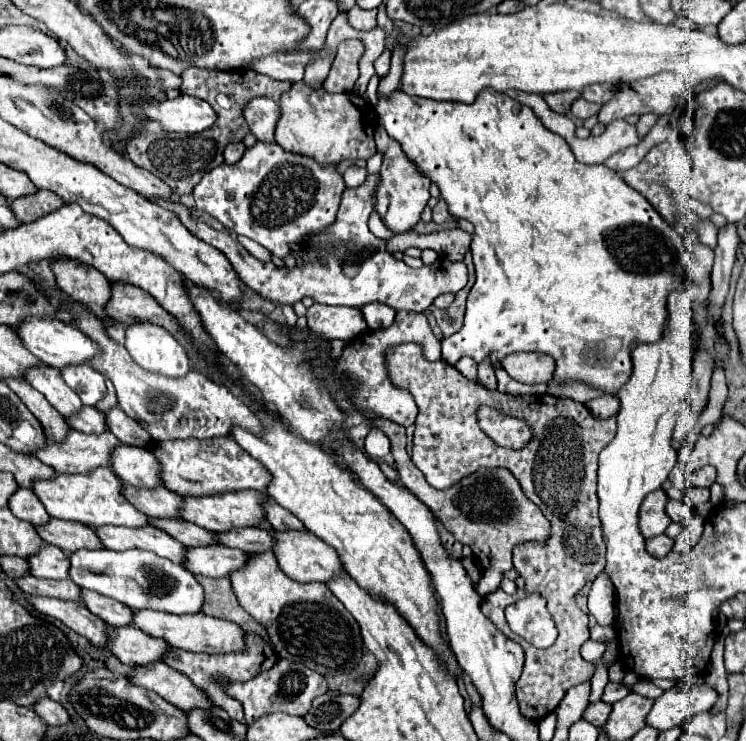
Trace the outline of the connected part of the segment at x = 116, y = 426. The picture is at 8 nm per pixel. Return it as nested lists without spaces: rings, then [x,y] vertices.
[[[111,408],[109,412],[105,412],[105,418],[107,418],[107,430],[113,432],[121,444],[129,444],[129,446],[139,446],[139,448],[145,448],[147,444],[151,444],[151,436],[147,434],[147,430],[127,418],[127,414],[123,414],[121,408]]]

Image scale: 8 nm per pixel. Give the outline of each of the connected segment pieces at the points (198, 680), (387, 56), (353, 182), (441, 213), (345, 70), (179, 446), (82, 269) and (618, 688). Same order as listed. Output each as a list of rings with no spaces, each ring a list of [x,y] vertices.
[[[245,632],[245,650],[243,652],[231,652],[231,654],[195,654],[195,652],[187,652],[187,650],[179,650],[179,648],[169,648],[163,654],[163,662],[167,666],[171,666],[173,670],[179,670],[181,674],[185,674],[193,682],[193,686],[199,686],[199,690],[203,690],[207,694],[207,698],[211,698],[211,702],[215,706],[223,708],[233,720],[243,722],[243,706],[237,700],[229,698],[217,684],[213,684],[211,676],[213,674],[223,674],[229,680],[251,680],[251,678],[255,678],[261,672],[261,666],[263,666],[263,662],[269,656],[273,656],[273,648],[261,636]]]
[[[385,50],[385,52],[375,60],[375,74],[379,76],[379,80],[387,76],[389,66],[391,66],[391,52],[389,52],[389,50]]]
[[[351,166],[351,168],[347,168],[347,170],[345,170],[345,174],[343,174],[347,188],[361,186],[361,184],[366,180],[366,177],[367,170],[365,170],[365,168],[361,168],[361,166]]]
[[[439,200],[437,206],[433,208],[433,222],[435,222],[435,224],[443,224],[449,216],[451,216],[451,214],[449,214],[449,210],[447,210],[445,200]]]
[[[345,40],[337,47],[337,56],[333,60],[331,72],[325,78],[323,88],[327,92],[353,92],[353,86],[359,76],[357,62],[363,56],[363,44],[360,40]]]
[[[219,436],[209,440],[171,440],[153,444],[155,458],[161,462],[163,486],[181,496],[211,496],[239,490],[265,490],[271,482],[271,474],[265,466],[251,458],[231,436]]]
[[[59,258],[59,262],[51,262],[51,270],[55,274],[57,286],[69,294],[75,302],[81,302],[89,308],[103,308],[111,298],[111,284],[99,270],[93,266],[83,266],[83,262],[67,262],[67,258]]]
[[[609,682],[609,684],[605,686],[605,690],[603,690],[601,700],[603,700],[603,702],[607,702],[607,704],[615,704],[617,700],[625,698],[627,694],[629,694],[629,688],[627,688],[625,684],[615,684],[615,682]]]

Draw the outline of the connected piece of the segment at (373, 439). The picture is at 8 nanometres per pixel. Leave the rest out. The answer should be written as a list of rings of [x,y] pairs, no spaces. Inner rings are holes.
[[[373,428],[365,440],[365,452],[371,456],[371,458],[383,458],[391,452],[391,444],[389,438],[379,430],[379,428]]]

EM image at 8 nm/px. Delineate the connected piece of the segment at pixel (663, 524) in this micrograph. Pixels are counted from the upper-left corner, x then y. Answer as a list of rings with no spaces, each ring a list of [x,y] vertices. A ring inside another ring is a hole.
[[[663,488],[651,492],[643,504],[641,504],[641,510],[639,510],[639,528],[641,528],[641,534],[645,538],[651,538],[651,536],[657,536],[657,534],[663,534],[667,530],[667,526],[671,524],[669,522],[669,516],[665,512],[665,506],[667,506],[667,494]]]

